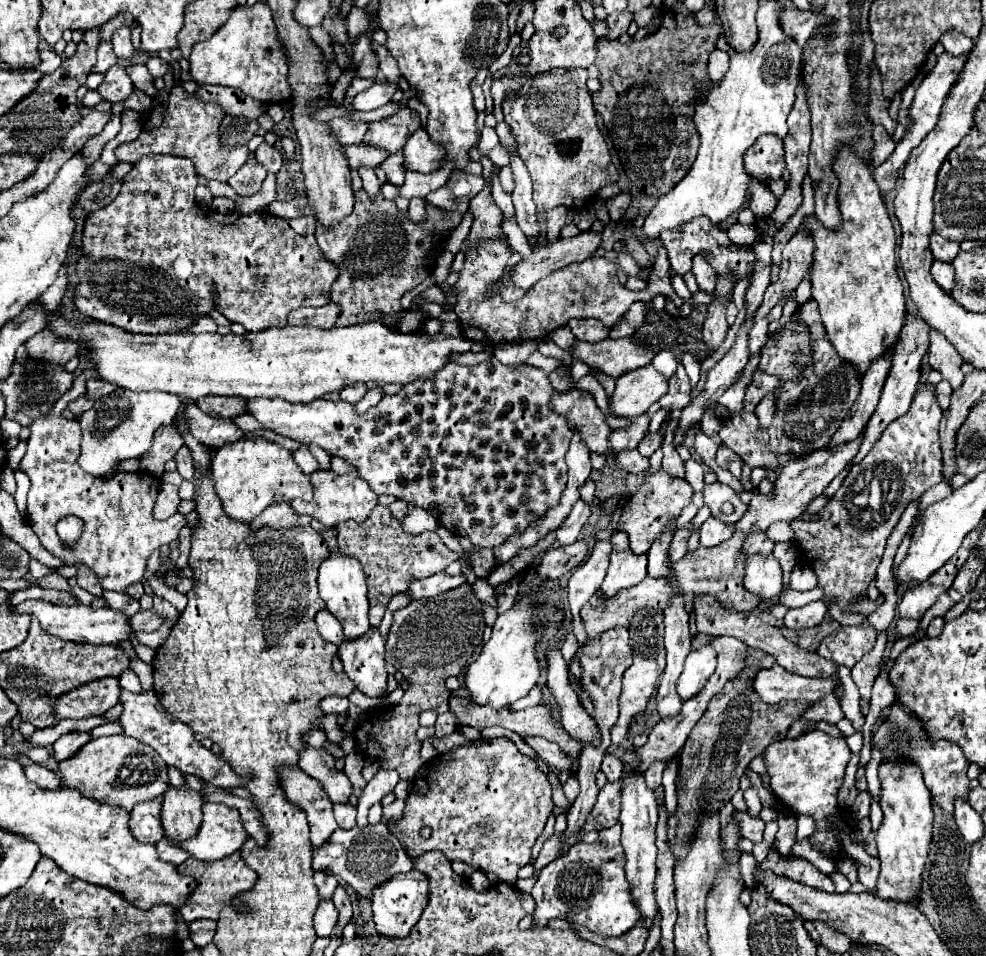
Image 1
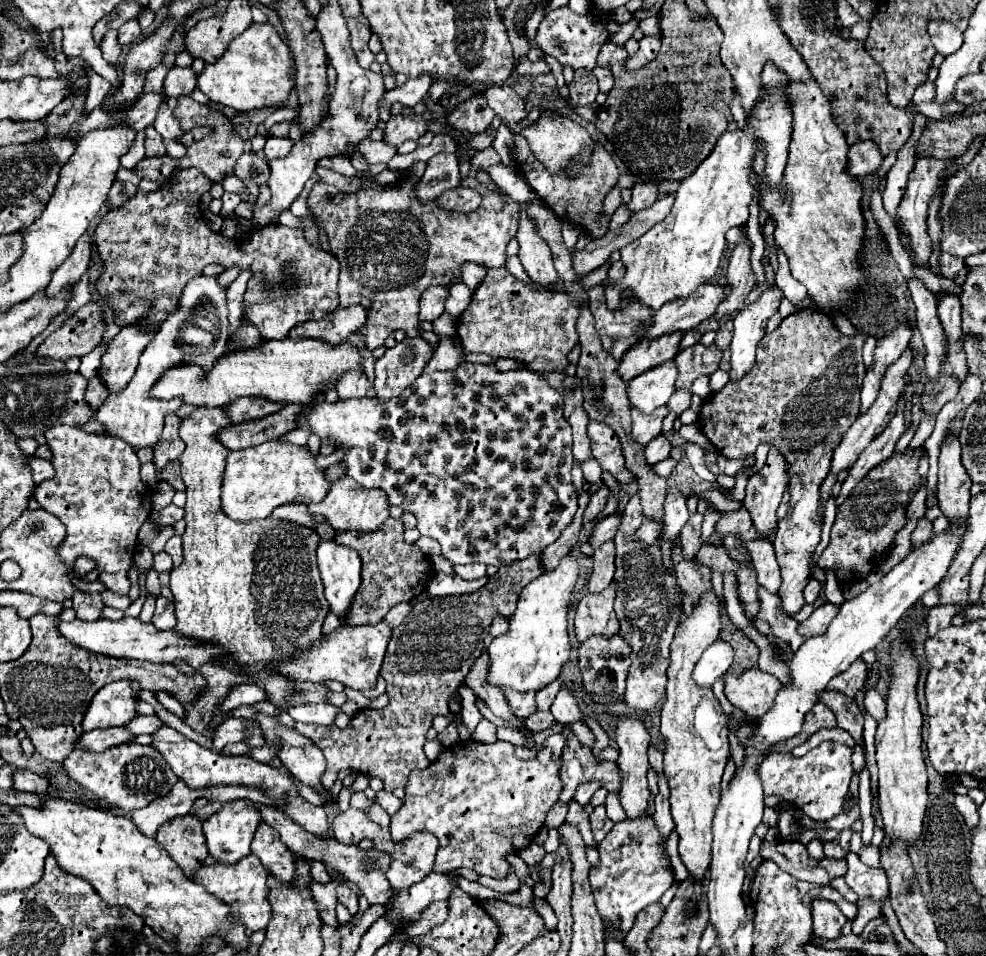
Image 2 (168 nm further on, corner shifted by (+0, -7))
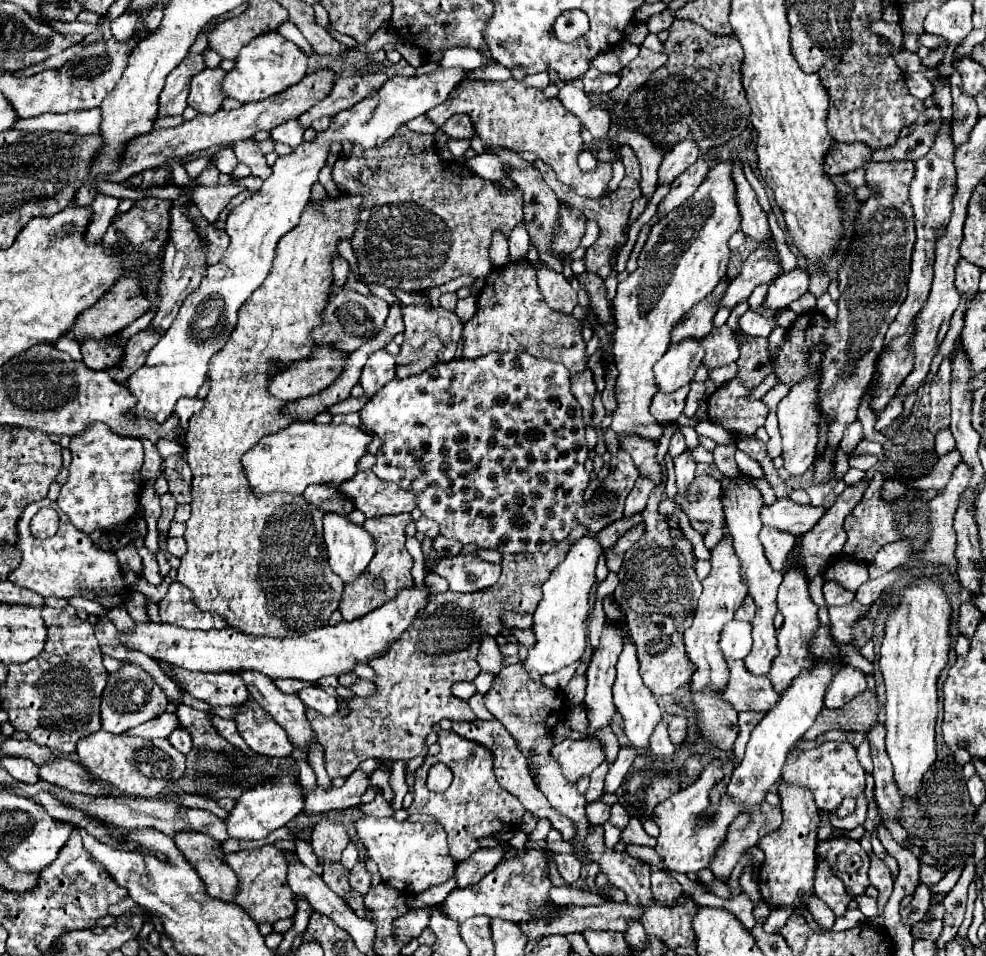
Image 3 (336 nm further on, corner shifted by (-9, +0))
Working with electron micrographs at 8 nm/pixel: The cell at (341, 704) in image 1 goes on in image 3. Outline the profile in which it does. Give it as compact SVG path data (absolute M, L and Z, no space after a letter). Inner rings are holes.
M307 686L299 692L299 698L301 702L311 708L311 710L317 710L319 714L323 716L333 716L337 712L337 700L333 696L329 696L323 688L319 686Z

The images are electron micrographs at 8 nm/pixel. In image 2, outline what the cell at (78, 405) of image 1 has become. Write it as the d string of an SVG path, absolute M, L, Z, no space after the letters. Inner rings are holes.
M96 375L96 377L92 377L92 379L88 381L86 401L88 401L88 405L90 405L94 411L104 403L104 399L106 399L108 395L110 395L110 393L108 393L108 387L104 387L104 381L100 379L100 375Z

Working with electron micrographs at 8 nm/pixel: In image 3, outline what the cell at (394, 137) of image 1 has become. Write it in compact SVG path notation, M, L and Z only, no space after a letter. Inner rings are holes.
M463 80L449 98L427 112L427 118L443 126L453 114L469 114L471 120L481 130L481 138L485 144L501 144L515 152L535 152L545 164L549 164L559 180L573 188L579 196L585 198L599 198L611 180L611 166L607 162L597 162L593 172L583 172L577 164L581 154L583 136L581 136L581 122L575 114L571 114L559 98L547 98L537 88L527 88L519 80L505 80L505 82L485 82L485 80Z

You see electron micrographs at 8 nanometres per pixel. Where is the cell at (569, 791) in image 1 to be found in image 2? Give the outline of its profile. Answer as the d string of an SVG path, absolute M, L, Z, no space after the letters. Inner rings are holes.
M600 781L582 783L582 785L578 787L576 795L574 795L574 801L578 801L580 805L586 805L586 803L590 803L590 799L592 799L592 795L596 793L596 789L598 789L598 787L602 787L602 783L600 783Z

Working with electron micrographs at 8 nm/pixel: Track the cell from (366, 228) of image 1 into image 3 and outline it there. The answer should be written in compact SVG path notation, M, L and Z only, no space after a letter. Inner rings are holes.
M401 126L393 138L385 140L383 144L379 144L377 148L365 150L365 148L353 148L351 154L341 154L333 166L333 182L337 184L337 188L349 196L361 196L363 198L363 206L359 212L359 220L357 220L357 230L351 238L351 246L353 252L357 256L357 268L359 268L359 280L365 284L383 284L391 290L405 290L405 292L413 292L413 290L429 290L435 286L441 286L453 278L459 276L473 276L473 278L485 278L489 274L489 260L487 260L487 250L491 244L491 236L495 234L495 230L501 230L505 236L511 234L511 230L523 222L523 192L521 188L513 186L509 190L505 190L499 182L493 180L485 180L481 176L477 176L471 168L467 168L465 164L453 164L445 158L441 158L441 154L435 148L435 138L431 134L417 134L407 130L405 126Z

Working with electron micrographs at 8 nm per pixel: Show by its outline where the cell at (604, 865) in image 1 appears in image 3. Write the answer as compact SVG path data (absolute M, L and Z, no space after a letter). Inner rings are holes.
M713 764L713 768L707 768L701 774L701 780L693 782L689 788L679 790L671 798L667 798L655 806L653 820L661 832L655 838L657 844L653 850L661 856L661 862L663 862L661 872L689 874L689 872L699 872L701 868L707 868L709 860L713 858L713 852L717 850L717 842L721 842L725 838L727 826L737 816L737 808L733 808L733 804L729 804L727 794L721 798L721 810L717 810L717 820L713 820L713 824L709 824L709 828L697 828L697 812L705 812L705 808L709 806L709 788L713 788L713 780L717 780L717 764Z

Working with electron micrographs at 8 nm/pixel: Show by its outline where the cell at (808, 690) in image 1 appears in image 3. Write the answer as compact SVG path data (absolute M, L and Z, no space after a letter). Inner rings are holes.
M729 660L727 664L729 664L731 678L723 696L725 700L729 700L729 704L733 704L737 712L743 710L767 712L777 704L781 694L773 688L769 676L751 674L745 668L743 660Z

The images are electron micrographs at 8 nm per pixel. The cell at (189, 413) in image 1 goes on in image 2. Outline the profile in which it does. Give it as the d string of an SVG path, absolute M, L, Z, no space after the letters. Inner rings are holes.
M282 407L274 415L266 415L262 419L244 421L244 423L226 427L218 433L218 439L230 451L254 447L264 441L274 441L274 439L282 437L284 433L296 429L296 427L292 427L292 419L296 419L296 415L300 415L300 411L304 411L304 407Z

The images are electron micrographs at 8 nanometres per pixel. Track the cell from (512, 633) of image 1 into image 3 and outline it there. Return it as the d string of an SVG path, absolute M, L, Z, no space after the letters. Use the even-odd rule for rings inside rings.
M583 536L573 544L567 558L551 572L543 584L543 598L533 614L535 644L527 650L527 658L521 662L525 672L553 674L563 666L577 662L587 646L587 618L589 618L589 592L595 584L595 566L601 554L597 540Z

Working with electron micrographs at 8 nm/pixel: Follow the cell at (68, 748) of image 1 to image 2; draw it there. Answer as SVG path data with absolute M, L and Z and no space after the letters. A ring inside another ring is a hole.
M116 727L116 729L94 729L88 731L80 737L80 741L76 743L76 747L88 749L88 751L104 751L108 747L120 745L120 743L128 743L134 741L134 733L130 733L124 727Z

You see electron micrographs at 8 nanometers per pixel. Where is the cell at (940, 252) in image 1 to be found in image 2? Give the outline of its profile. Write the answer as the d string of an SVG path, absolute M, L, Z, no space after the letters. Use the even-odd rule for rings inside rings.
M942 253L940 257L940 267L942 267L942 275L946 279L956 279L956 275L960 273L960 269L964 267L964 261L954 257L954 255L948 255L948 253Z

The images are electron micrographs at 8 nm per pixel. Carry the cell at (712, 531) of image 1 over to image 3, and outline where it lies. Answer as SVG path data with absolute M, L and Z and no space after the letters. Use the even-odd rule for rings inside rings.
M789 498L775 500L771 506L761 508L763 526L771 526L777 530L791 532L793 536L801 536L817 524L817 520L825 514L825 508L817 506L799 506Z

